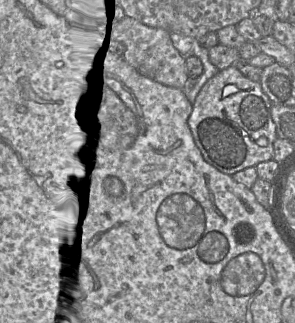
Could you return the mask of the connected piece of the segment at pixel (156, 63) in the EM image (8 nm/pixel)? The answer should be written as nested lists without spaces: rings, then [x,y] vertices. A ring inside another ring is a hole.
[[[126,11],[119,14],[108,28],[110,33],[124,41],[122,55],[138,71],[163,85],[183,89],[189,77],[185,57],[172,44],[168,31],[149,26],[139,17]]]

